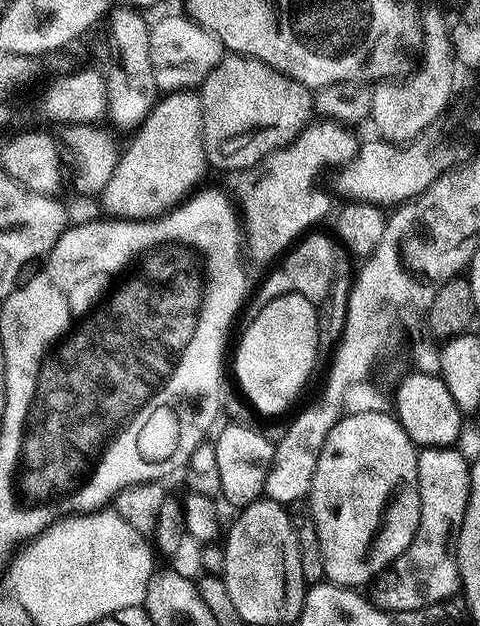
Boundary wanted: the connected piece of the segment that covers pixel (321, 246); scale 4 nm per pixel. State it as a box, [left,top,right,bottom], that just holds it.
[241,234,352,321]

